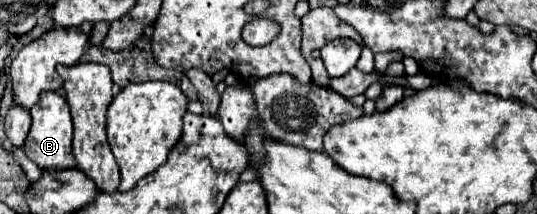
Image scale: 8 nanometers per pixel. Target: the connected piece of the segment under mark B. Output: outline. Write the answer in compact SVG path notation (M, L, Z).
M43 92L39 102L31 108L31 130L25 140L25 154L43 170L67 170L75 168L75 156L71 150L73 140L73 120L69 112L69 104L61 92Z

